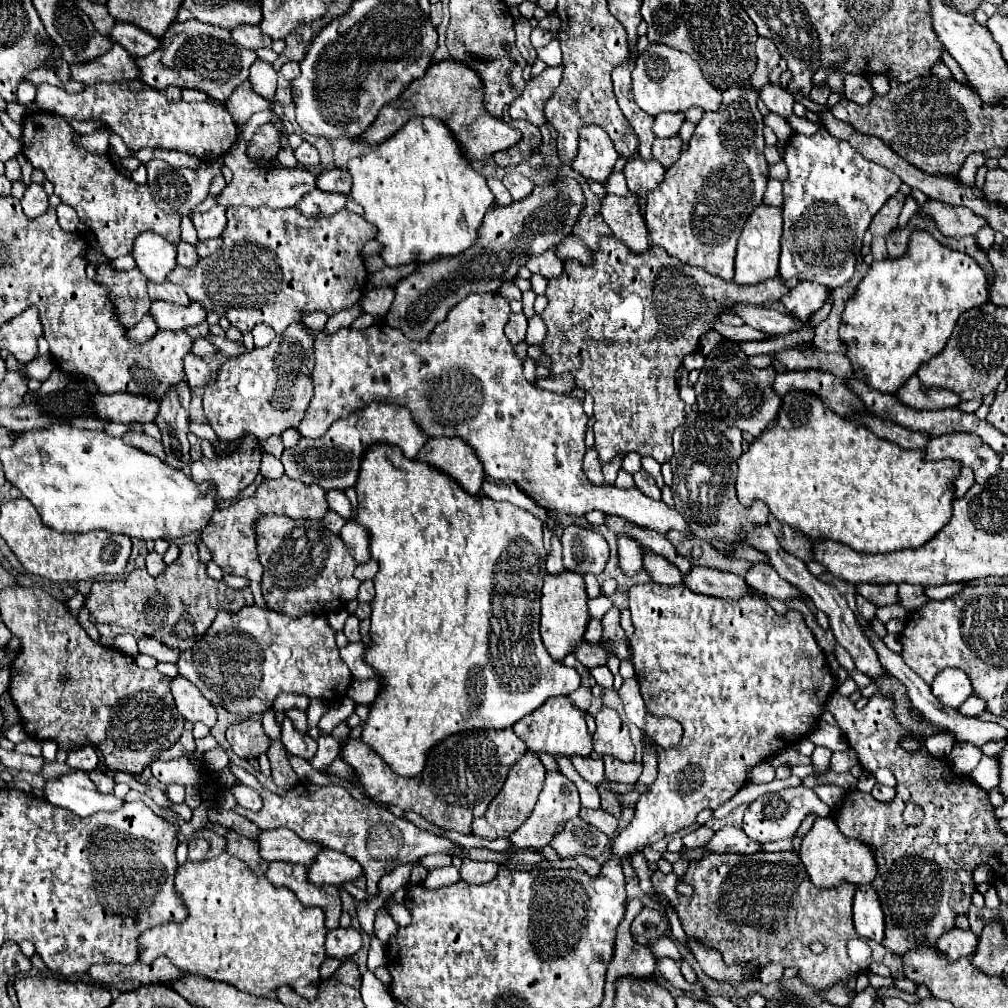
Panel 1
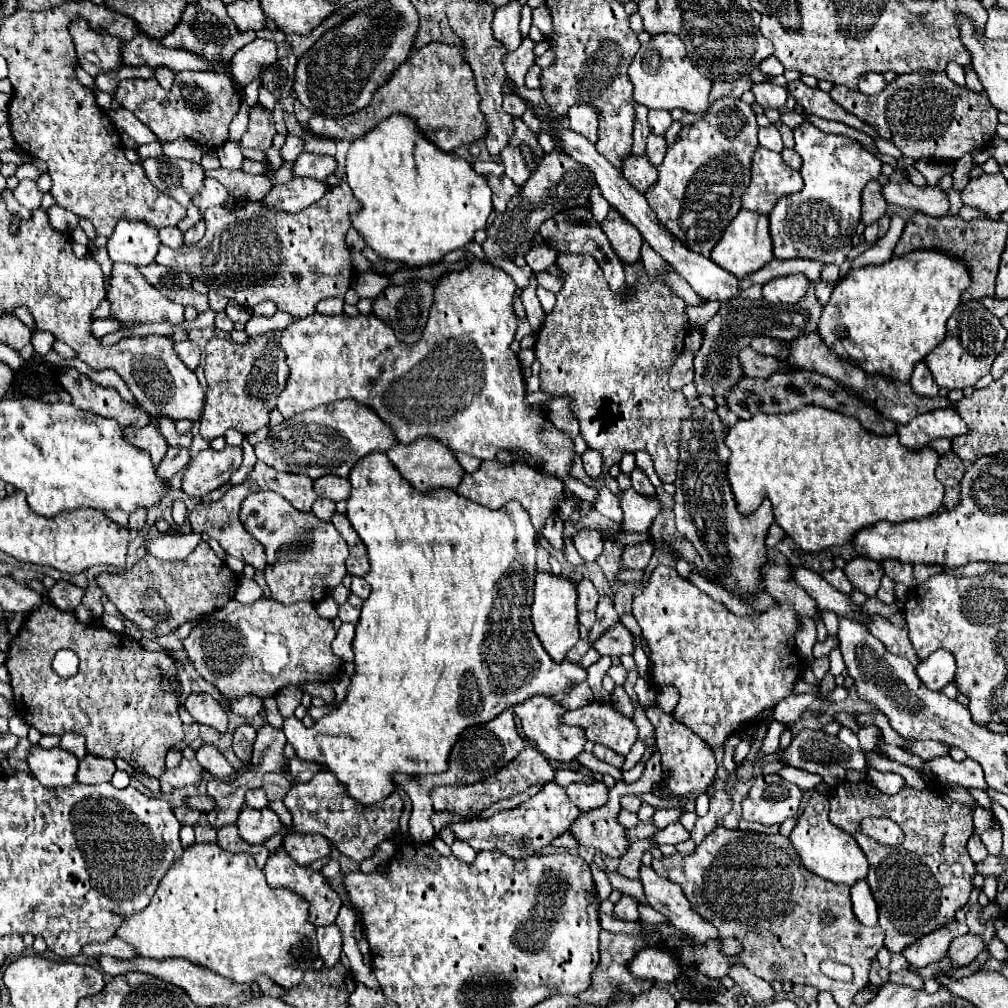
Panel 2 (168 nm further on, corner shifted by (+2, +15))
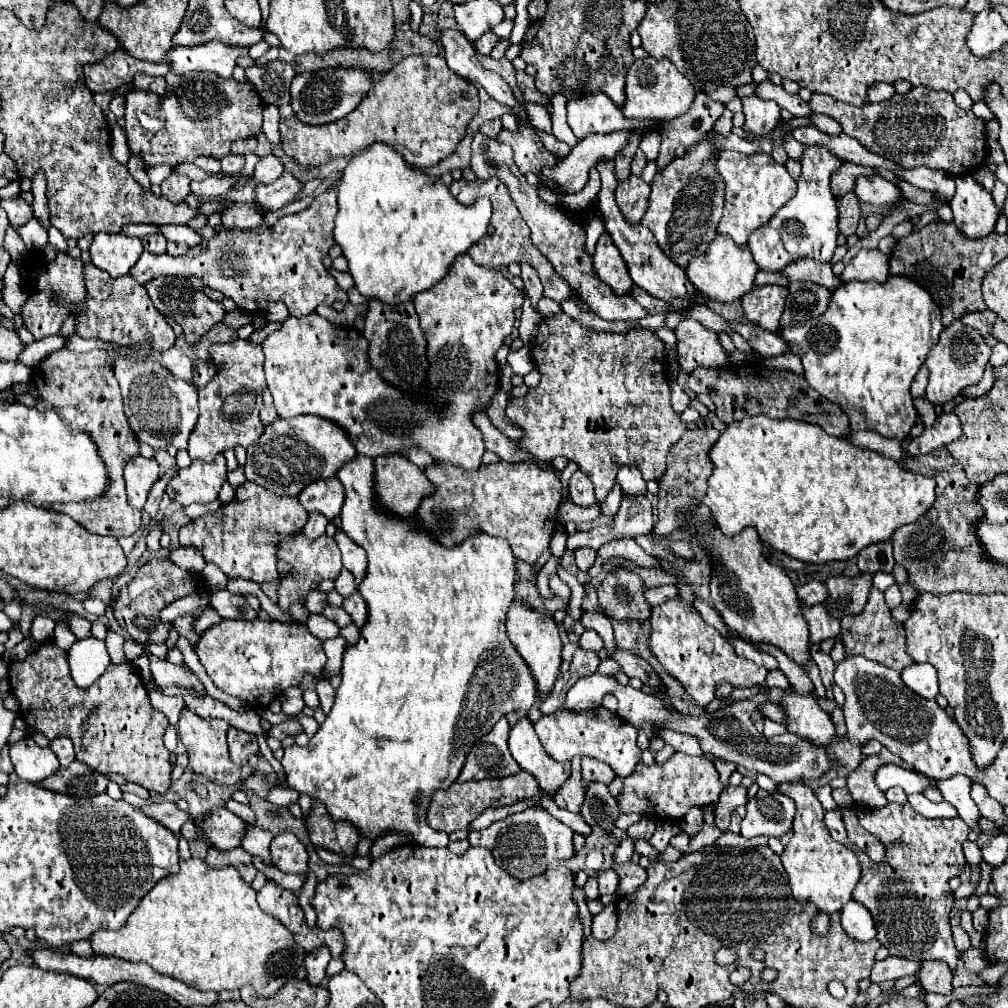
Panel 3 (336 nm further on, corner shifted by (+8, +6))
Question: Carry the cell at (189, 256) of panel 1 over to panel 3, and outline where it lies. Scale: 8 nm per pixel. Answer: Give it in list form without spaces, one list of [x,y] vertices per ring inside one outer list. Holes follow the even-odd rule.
[[[159,233],[143,237],[141,243],[143,243],[143,249],[149,253],[165,253],[165,237]]]

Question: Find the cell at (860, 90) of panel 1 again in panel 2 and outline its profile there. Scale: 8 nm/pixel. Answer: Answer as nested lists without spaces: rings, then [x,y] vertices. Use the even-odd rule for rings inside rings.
[[[867,72],[867,74],[863,74],[859,78],[859,92],[863,92],[863,94],[877,94],[877,92],[881,92],[885,88],[885,84],[887,82],[883,80],[881,74]]]

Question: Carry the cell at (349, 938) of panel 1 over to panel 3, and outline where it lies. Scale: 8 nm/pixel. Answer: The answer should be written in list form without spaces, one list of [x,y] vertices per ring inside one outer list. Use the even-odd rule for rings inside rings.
[[[327,947],[323,949],[317,949],[315,953],[309,953],[307,959],[305,959],[305,969],[307,969],[307,981],[309,985],[319,985],[327,973],[327,963],[331,961],[331,955],[327,953]]]

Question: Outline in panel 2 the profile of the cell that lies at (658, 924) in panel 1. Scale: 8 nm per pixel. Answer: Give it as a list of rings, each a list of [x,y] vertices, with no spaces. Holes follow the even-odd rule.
[[[623,896],[621,902],[615,906],[615,916],[621,920],[635,920],[639,902],[633,896]]]

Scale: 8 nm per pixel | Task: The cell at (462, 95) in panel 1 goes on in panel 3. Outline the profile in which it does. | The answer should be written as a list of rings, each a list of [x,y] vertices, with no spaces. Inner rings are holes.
[[[411,55],[377,77],[365,99],[347,117],[319,127],[303,125],[297,117],[281,119],[279,131],[285,153],[301,169],[325,165],[331,157],[355,155],[371,143],[391,145],[405,163],[415,169],[425,169],[437,165],[455,151],[477,109],[477,89],[467,83],[467,79],[453,73],[441,55]],[[437,87],[447,89],[443,99],[437,97]]]

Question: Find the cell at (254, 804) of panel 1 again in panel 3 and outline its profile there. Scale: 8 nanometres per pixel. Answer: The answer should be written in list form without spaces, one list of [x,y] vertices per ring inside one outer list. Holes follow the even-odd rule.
[[[229,799],[227,801],[227,809],[231,813],[235,813],[237,817],[241,817],[243,821],[247,821],[247,825],[255,825],[255,813],[253,813],[253,809],[249,805],[243,805],[243,803],[237,803],[237,801]]]

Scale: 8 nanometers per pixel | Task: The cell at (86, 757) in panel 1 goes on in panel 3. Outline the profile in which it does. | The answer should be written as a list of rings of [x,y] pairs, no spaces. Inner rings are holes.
[[[57,737],[49,743],[49,749],[57,755],[61,767],[69,767],[71,761],[75,761],[75,751],[73,751],[73,743],[67,737]]]

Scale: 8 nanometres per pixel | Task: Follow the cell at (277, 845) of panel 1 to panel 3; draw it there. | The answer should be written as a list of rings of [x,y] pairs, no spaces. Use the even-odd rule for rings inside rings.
[[[211,807],[207,817],[199,823],[209,847],[219,851],[229,851],[241,845],[241,837],[247,829],[239,817],[235,817],[225,807]]]

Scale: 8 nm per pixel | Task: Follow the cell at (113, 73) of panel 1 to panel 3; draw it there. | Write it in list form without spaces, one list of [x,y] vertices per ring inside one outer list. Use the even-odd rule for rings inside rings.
[[[209,41],[195,47],[173,47],[167,53],[173,73],[189,71],[213,71],[219,77],[231,77],[237,59],[247,55],[249,49],[239,45],[227,45],[223,41]]]

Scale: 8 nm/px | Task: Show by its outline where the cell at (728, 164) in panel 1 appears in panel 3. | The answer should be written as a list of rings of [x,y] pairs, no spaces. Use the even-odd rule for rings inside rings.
[[[703,137],[685,157],[677,157],[669,167],[655,175],[651,183],[649,207],[641,225],[653,231],[661,251],[679,267],[687,267],[689,259],[707,249],[717,235],[715,225],[723,213],[723,181],[715,177],[713,149],[715,145]]]

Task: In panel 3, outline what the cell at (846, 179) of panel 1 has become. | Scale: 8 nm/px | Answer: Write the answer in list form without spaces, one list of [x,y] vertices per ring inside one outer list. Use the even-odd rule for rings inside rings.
[[[807,147],[801,159],[803,173],[797,179],[797,193],[759,229],[749,235],[749,251],[765,271],[781,271],[797,259],[811,257],[817,261],[831,261],[837,239],[837,205],[831,193],[831,173],[843,161],[831,155],[825,147]]]

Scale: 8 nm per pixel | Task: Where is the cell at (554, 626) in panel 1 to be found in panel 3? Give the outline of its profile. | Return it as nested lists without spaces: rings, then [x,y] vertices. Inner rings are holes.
[[[515,601],[507,611],[507,635],[511,637],[511,643],[517,649],[517,653],[523,657],[523,661],[531,669],[531,675],[533,675],[533,681],[537,687],[537,695],[539,695],[539,699],[543,699],[547,693],[553,691],[553,685],[557,681],[559,667],[561,667],[563,645],[561,645],[557,623],[551,617],[545,617],[539,611],[533,611],[533,609],[525,607],[523,603]]]

